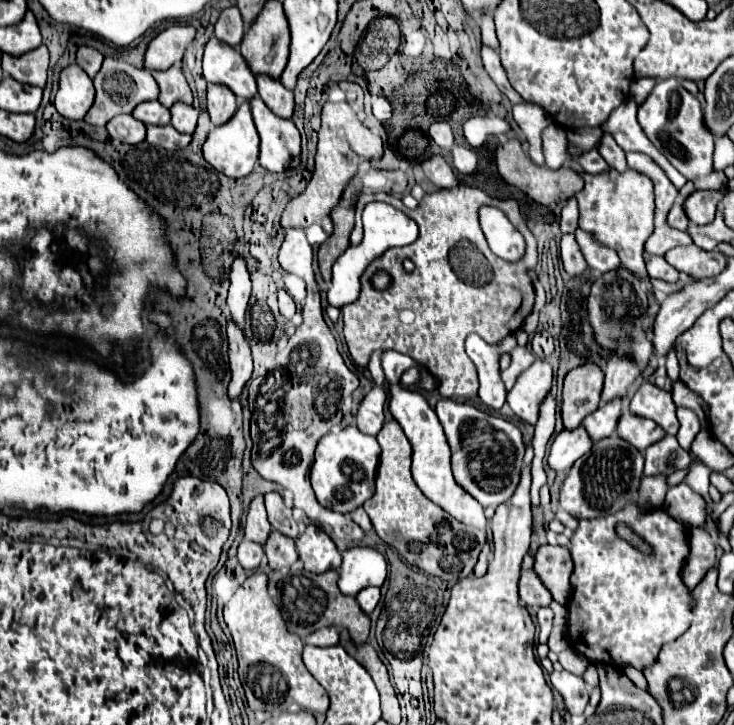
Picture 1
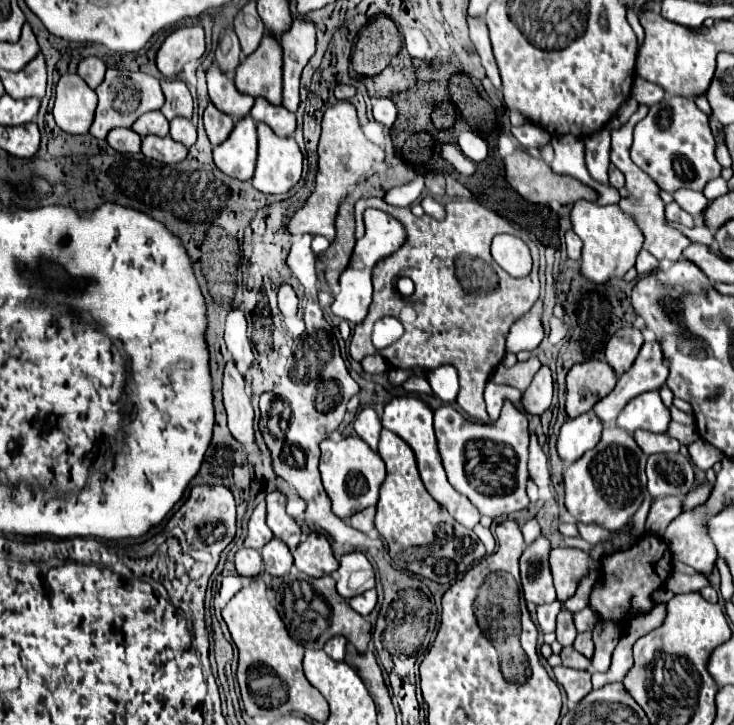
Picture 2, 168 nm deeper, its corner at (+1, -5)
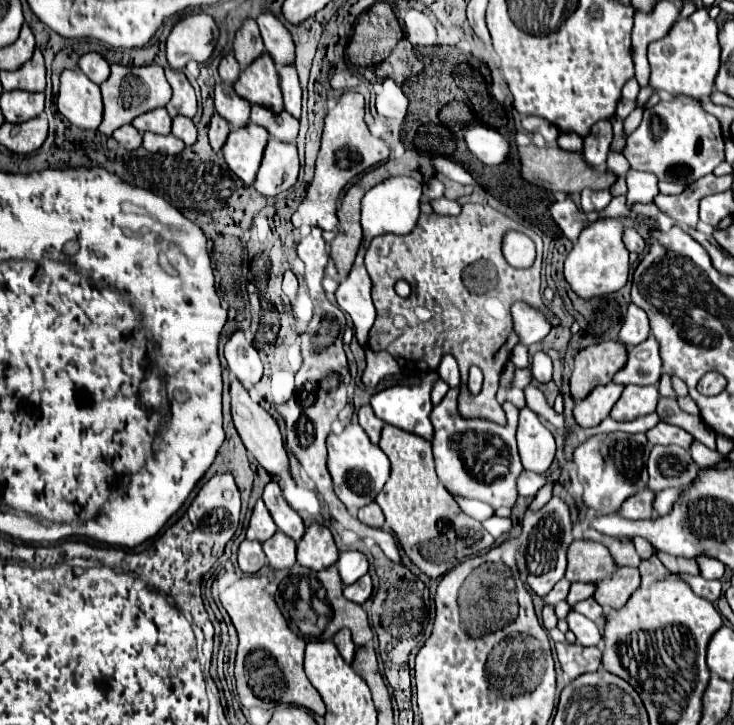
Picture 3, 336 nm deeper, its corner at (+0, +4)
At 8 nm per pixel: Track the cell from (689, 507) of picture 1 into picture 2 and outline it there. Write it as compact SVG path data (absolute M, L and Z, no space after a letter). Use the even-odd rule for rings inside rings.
M662 497L654 499L646 517L646 529L650 535L664 537L666 527L674 517L680 515L680 497Z

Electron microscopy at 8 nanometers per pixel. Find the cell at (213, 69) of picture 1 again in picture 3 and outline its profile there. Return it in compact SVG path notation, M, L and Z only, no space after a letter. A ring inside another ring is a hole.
M217 82L215 84L215 110L223 118L227 118L231 128L239 128L249 122L251 104L245 98L241 100L239 94L235 94L233 86L227 86L227 82Z

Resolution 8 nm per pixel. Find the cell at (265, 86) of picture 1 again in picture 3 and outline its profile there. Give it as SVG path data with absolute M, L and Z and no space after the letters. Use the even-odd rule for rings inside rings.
M253 106L251 120L255 124L261 124L263 128L267 128L267 132L281 142L295 142L297 132L299 132L299 120L295 120L295 116L287 114L287 110L275 114L273 110L267 110L265 106Z

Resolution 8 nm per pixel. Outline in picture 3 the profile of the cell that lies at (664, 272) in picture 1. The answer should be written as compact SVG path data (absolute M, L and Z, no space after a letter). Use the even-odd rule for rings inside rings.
M625 228L625 246L629 248L629 252L637 252L637 254L643 254L645 252L645 240L639 236L637 230L631 230L631 228Z

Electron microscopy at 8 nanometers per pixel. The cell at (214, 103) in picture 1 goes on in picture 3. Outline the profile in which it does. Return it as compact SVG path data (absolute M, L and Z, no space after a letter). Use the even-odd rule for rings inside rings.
M215 112L213 118L211 118L211 124L209 124L209 142L211 142L215 152L221 150L221 146L225 144L229 132L231 132L231 126L227 124L227 120Z

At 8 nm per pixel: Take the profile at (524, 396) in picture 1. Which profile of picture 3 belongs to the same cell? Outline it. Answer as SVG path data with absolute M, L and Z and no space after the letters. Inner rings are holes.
M537 352L537 354L533 356L533 362L531 362L531 372L533 372L533 378L535 378L539 384L551 382L551 376L553 376L551 358L549 358L545 352Z

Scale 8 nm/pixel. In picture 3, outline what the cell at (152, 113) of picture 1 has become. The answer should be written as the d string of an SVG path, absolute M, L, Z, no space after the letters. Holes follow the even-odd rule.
M165 108L149 110L141 116L137 116L131 122L139 132L155 132L155 134L169 134L171 132L171 116Z

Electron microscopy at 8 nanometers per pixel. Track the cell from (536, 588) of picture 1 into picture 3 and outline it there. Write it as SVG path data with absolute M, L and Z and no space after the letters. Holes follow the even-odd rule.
M553 496L539 512L525 512L523 518L523 534L521 534L521 546L517 552L517 568L521 572L523 582L537 594L545 596L551 592L551 588L563 578L565 566L567 566L567 548L573 542L571 534L571 518L567 504Z

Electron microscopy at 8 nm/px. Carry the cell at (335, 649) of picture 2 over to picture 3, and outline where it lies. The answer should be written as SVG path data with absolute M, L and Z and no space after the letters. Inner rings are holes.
M339 630L339 634L335 634L333 642L335 642L337 650L341 652L343 660L345 660L347 664L351 664L353 654L355 654L355 644L353 644L353 640L351 640L351 632L349 632L349 630Z

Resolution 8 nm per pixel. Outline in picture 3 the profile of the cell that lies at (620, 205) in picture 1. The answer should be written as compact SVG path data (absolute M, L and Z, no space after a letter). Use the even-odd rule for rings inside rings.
M597 218L581 232L577 244L567 254L565 280L581 298L611 294L625 286L629 272L629 250L623 244L623 230L623 224L615 218Z

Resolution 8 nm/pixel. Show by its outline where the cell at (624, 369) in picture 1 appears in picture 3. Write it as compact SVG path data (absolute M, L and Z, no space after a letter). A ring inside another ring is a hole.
M631 304L627 310L623 328L619 330L619 342L623 346L631 348L631 346L637 346L639 342L643 342L647 336L649 336L647 314L641 308L637 308L635 304Z

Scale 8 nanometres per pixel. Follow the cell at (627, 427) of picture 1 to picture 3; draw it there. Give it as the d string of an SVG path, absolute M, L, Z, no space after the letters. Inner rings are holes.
M659 422L655 428L647 430L645 436L651 444L677 444L683 448L689 448L689 444L693 442L691 434L687 434L683 428L671 426L667 422Z

